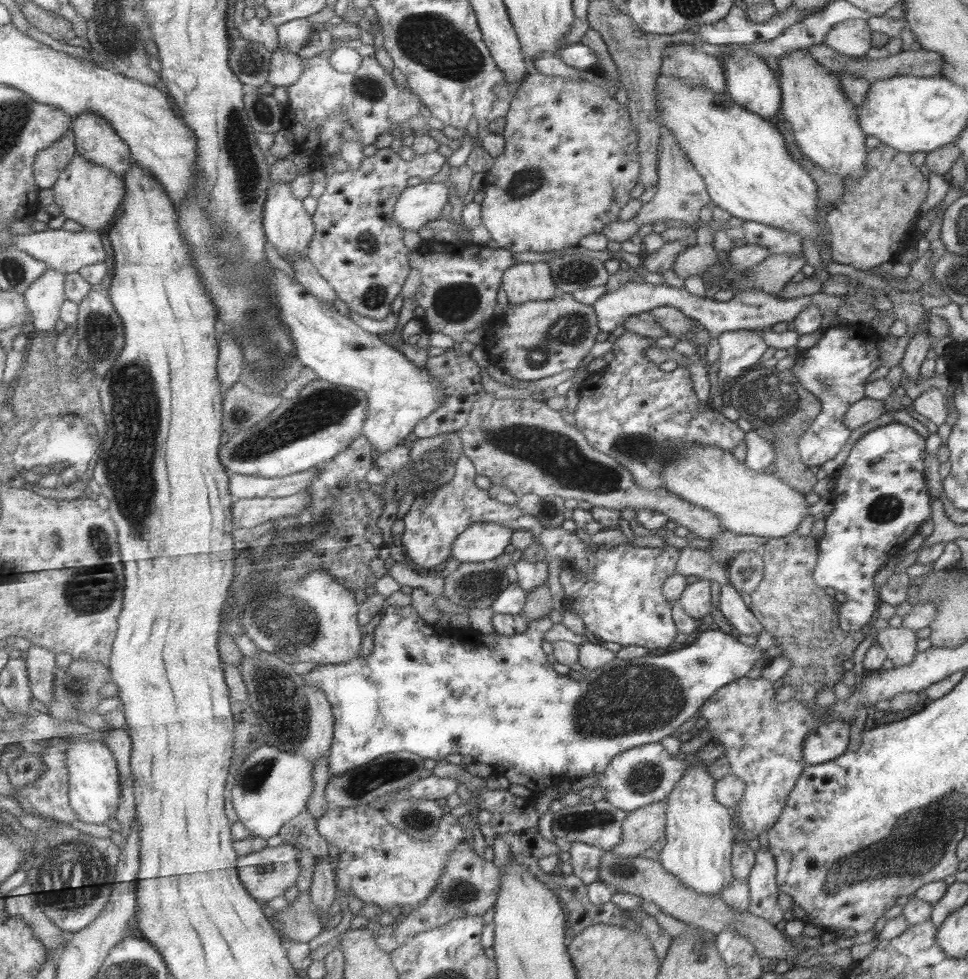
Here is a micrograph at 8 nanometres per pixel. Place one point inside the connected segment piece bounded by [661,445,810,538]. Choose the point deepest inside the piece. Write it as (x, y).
(746, 501)

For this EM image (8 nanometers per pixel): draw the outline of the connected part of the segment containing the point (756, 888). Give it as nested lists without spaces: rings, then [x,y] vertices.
[[[766,847],[755,852],[755,863],[748,878],[750,907],[748,912],[768,920],[773,925],[788,915],[778,905],[777,862]]]

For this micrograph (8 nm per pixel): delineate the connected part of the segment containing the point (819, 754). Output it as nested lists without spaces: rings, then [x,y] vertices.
[[[844,720],[820,723],[803,743],[803,758],[807,765],[829,762],[848,751],[851,724]]]

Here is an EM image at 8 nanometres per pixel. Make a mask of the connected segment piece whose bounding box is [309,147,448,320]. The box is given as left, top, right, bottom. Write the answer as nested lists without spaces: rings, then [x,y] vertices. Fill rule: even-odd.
[[[391,147],[378,149],[376,154],[364,160],[362,168],[356,172],[354,170],[338,172],[335,170],[335,158],[317,158],[313,163],[314,168],[321,168],[326,172],[328,185],[326,192],[316,202],[319,210],[313,218],[317,224],[317,236],[309,249],[309,258],[352,311],[376,320],[386,320],[393,313],[392,304],[400,294],[403,294],[414,270],[413,251],[404,242],[404,236],[408,231],[395,220],[396,206],[402,194],[408,189],[410,178],[419,176],[423,180],[430,180],[432,176],[442,172],[446,164],[448,156],[439,151],[417,155],[413,161],[408,161]]]

